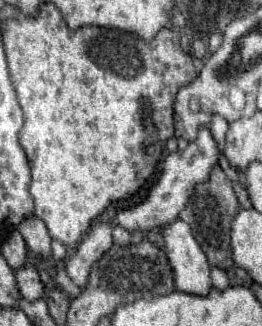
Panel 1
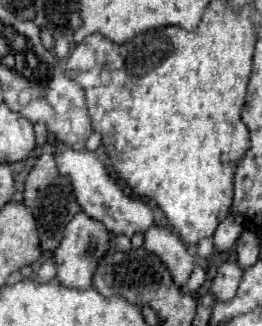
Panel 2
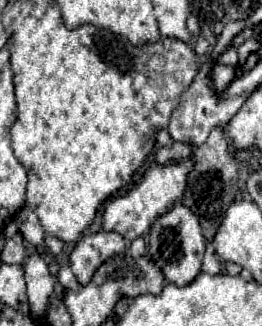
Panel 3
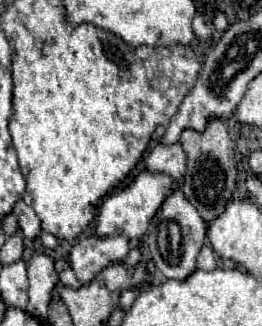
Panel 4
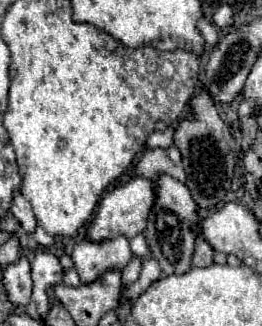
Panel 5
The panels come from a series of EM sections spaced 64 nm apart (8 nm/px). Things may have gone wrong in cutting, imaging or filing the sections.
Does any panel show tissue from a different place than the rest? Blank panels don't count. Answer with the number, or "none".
none

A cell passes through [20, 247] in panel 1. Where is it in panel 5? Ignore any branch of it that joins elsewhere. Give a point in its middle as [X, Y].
[9, 254]

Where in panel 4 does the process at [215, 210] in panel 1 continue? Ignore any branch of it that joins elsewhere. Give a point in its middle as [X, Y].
[212, 175]

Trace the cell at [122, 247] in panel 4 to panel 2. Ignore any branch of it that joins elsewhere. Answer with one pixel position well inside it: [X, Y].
[163, 244]

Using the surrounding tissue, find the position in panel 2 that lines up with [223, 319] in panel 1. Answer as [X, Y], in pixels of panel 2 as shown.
[38, 319]

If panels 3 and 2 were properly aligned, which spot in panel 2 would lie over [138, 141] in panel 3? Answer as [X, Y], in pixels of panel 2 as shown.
[123, 141]

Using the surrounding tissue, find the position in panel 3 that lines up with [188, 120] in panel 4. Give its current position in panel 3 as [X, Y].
[188, 120]

